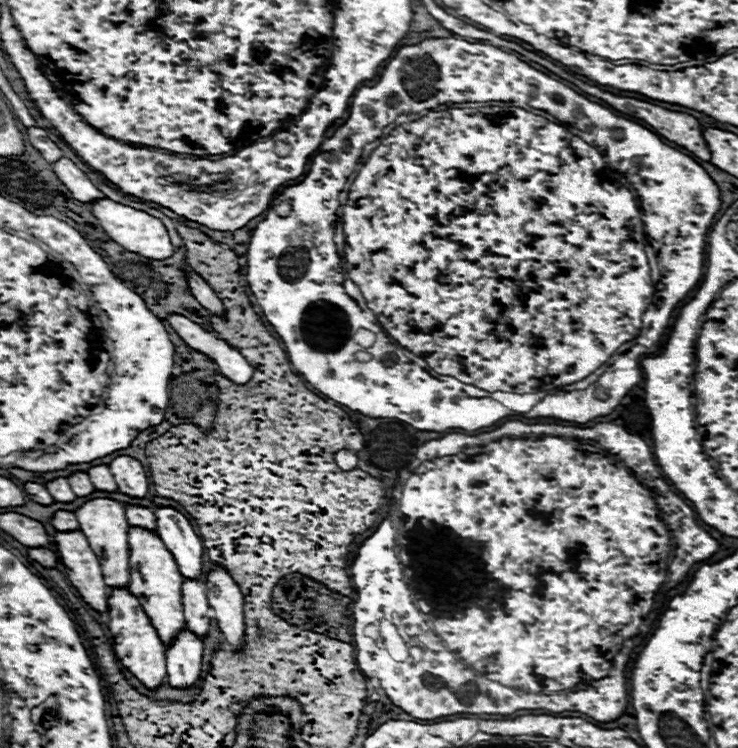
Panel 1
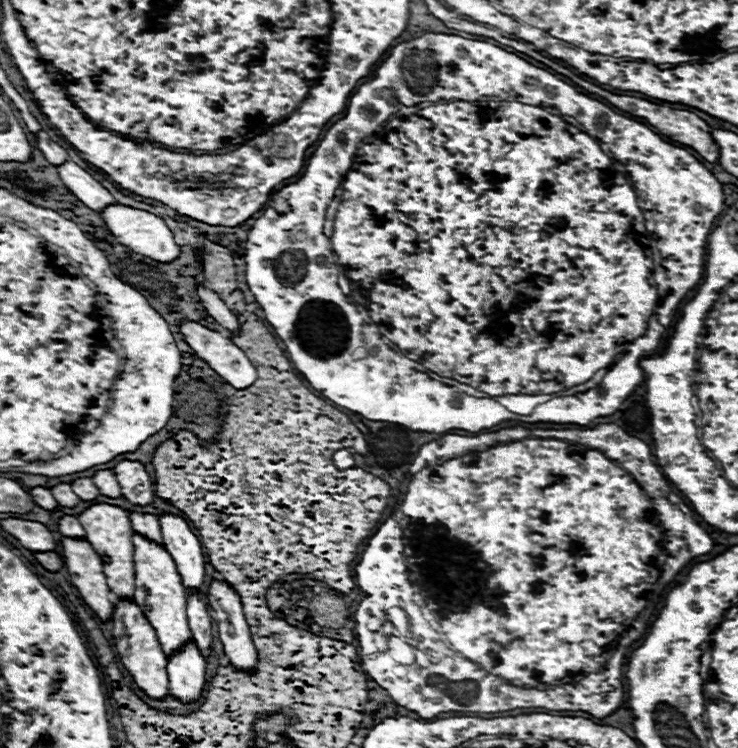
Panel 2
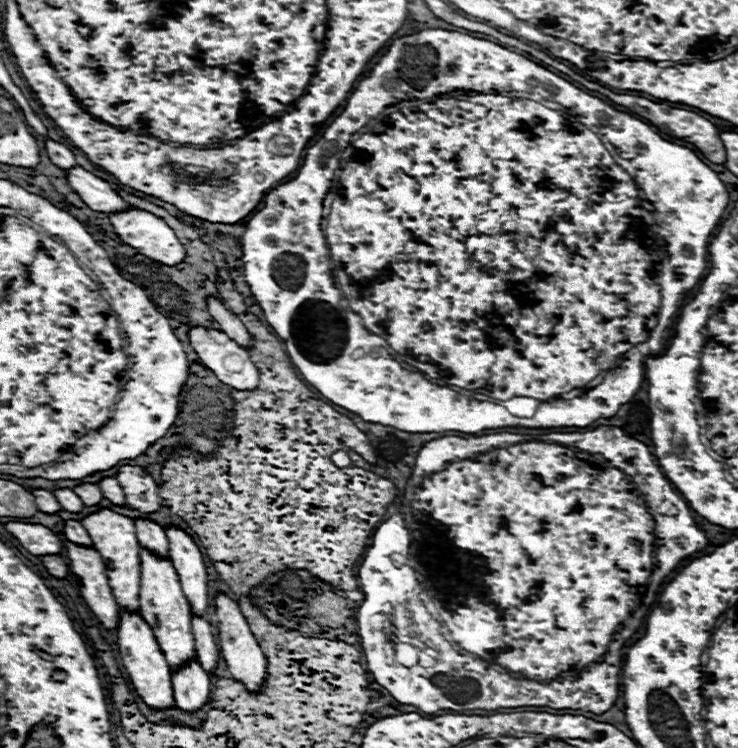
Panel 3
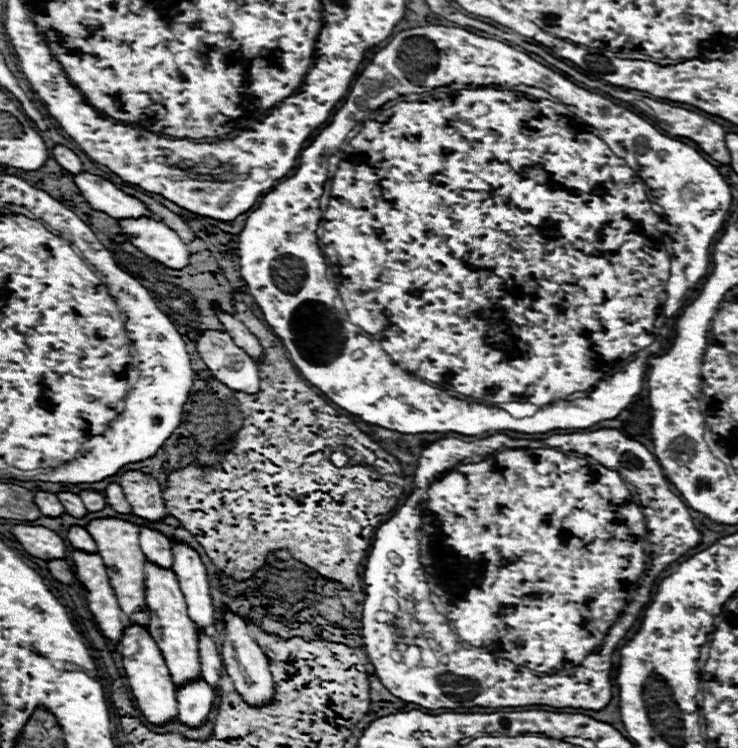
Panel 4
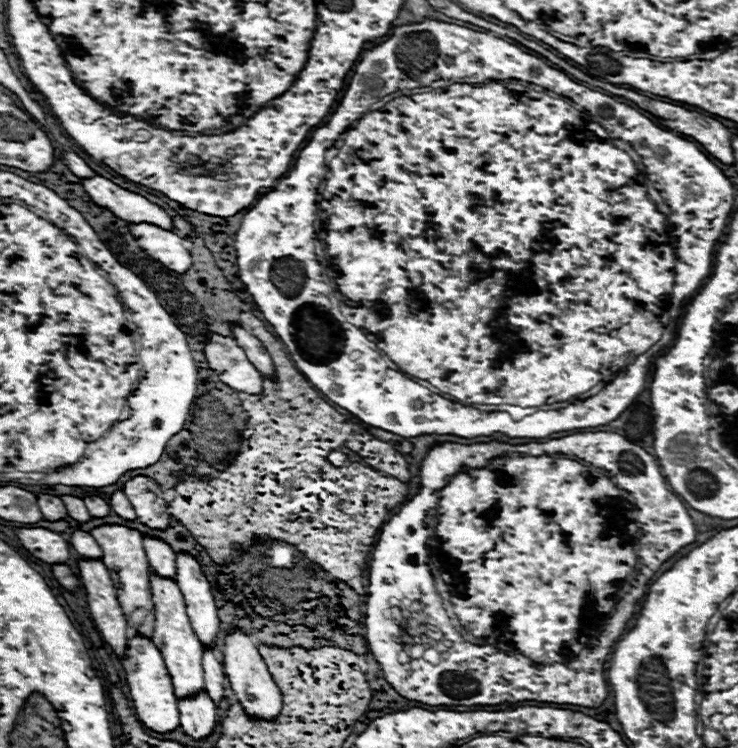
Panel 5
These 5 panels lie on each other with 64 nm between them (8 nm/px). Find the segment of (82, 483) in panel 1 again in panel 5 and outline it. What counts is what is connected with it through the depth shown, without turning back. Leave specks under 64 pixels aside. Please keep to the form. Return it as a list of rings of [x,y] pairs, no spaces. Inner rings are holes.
[[[86,496],[86,498],[84,498],[84,504],[86,504],[88,512],[90,512],[92,516],[98,516],[98,518],[106,516],[108,510],[110,510],[108,502],[102,500],[102,498],[98,498],[98,496]]]

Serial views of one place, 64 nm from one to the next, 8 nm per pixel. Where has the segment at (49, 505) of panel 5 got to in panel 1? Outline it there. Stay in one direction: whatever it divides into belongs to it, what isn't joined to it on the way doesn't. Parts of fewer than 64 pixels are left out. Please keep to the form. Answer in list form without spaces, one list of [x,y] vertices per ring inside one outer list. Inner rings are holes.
[[[26,482],[26,484],[24,484],[24,494],[30,496],[34,502],[44,504],[44,506],[54,502],[54,498],[48,494],[48,490],[46,490],[42,484],[36,484],[36,482]]]

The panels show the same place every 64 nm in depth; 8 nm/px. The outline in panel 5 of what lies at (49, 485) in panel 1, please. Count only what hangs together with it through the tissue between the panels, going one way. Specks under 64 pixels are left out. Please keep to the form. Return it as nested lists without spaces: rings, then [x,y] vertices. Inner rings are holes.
[[[60,496],[60,498],[62,498],[62,502],[68,510],[68,516],[72,516],[78,522],[88,522],[90,520],[90,514],[88,514],[88,510],[86,510],[86,506],[80,498],[76,498],[76,496]]]

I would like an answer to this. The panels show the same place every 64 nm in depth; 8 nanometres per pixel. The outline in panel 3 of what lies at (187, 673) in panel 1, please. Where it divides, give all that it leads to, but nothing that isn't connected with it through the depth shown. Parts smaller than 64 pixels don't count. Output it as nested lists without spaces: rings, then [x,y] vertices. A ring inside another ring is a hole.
[[[192,658],[186,666],[172,670],[172,682],[174,682],[174,702],[178,708],[200,710],[206,704],[212,682],[208,674],[202,670],[198,658]]]

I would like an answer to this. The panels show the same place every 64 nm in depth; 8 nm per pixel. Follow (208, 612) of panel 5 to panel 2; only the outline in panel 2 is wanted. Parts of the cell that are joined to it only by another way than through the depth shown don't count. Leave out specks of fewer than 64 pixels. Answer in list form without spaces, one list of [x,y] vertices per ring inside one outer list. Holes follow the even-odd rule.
[[[160,514],[158,518],[164,546],[174,558],[184,586],[200,590],[204,584],[204,556],[200,540],[182,516]]]

